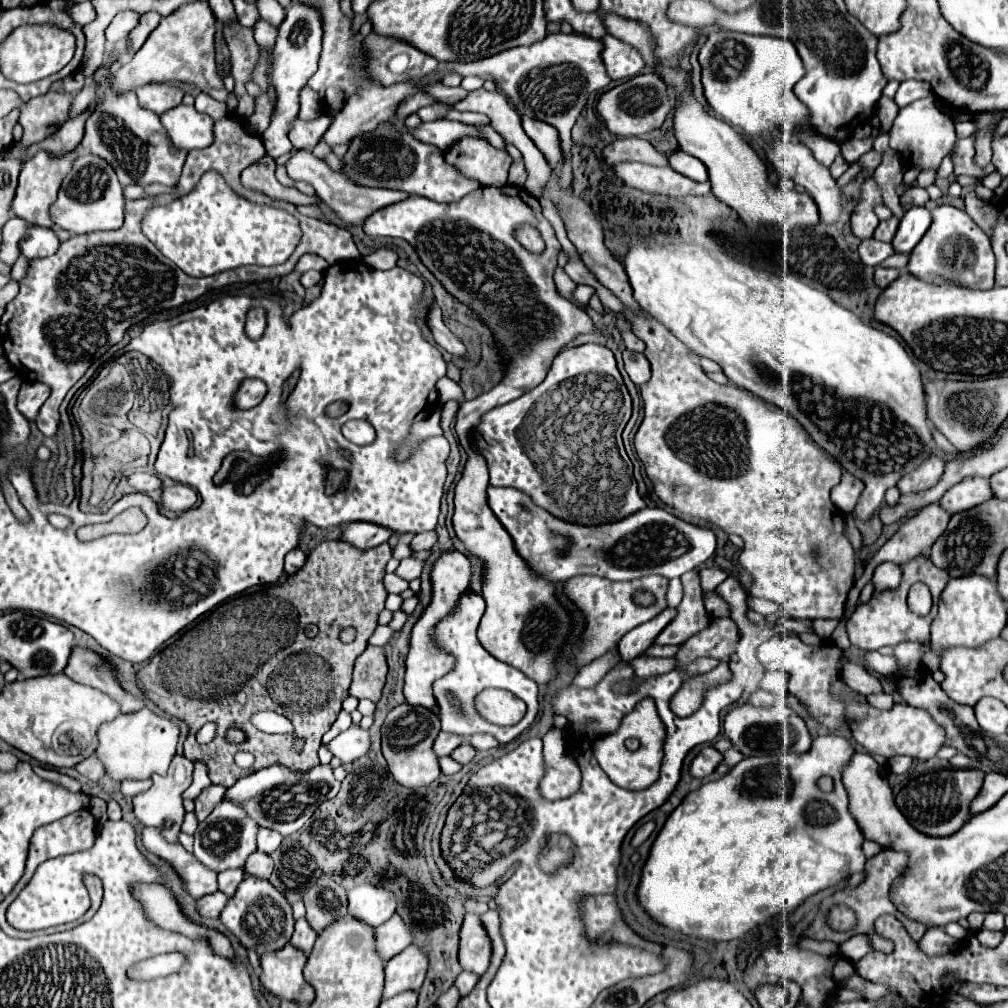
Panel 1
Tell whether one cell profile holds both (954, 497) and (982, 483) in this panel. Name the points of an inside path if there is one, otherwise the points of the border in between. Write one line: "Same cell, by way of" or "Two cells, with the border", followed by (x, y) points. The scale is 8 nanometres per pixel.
Same cell, by way of (966, 488)

